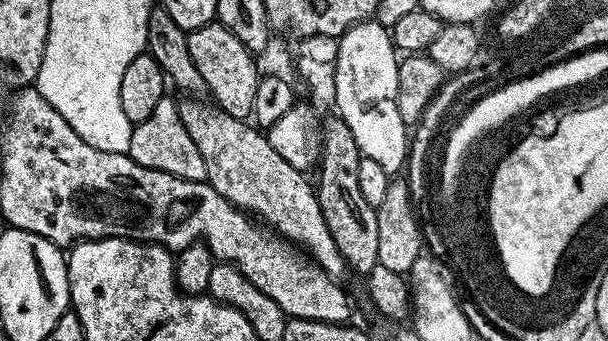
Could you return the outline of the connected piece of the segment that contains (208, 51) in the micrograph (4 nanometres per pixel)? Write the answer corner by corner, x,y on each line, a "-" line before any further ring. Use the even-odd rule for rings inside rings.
210,23
198,29
188,30
187,47
191,51
191,59
195,59
195,68
203,75
203,83
208,96
213,96
222,113
248,118
253,111
255,91
259,80
254,54
250,53
239,39
227,27
219,23

